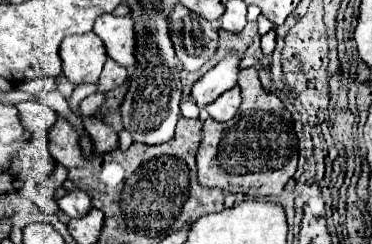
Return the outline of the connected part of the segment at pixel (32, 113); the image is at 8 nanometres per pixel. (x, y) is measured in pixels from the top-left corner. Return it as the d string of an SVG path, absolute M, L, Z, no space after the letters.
M18 102L16 104L22 124L28 130L48 130L52 126L52 122L56 122L56 112L50 106L44 106L40 102Z

